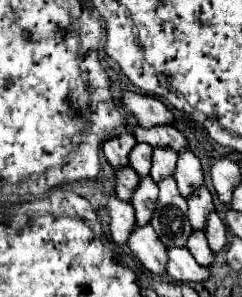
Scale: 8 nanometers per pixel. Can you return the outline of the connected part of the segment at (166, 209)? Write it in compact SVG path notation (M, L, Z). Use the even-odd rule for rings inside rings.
M171 176L163 178L157 186L159 204L153 214L151 226L167 248L185 246L189 232L193 232L189 220L185 220L185 198L177 192L177 184Z

